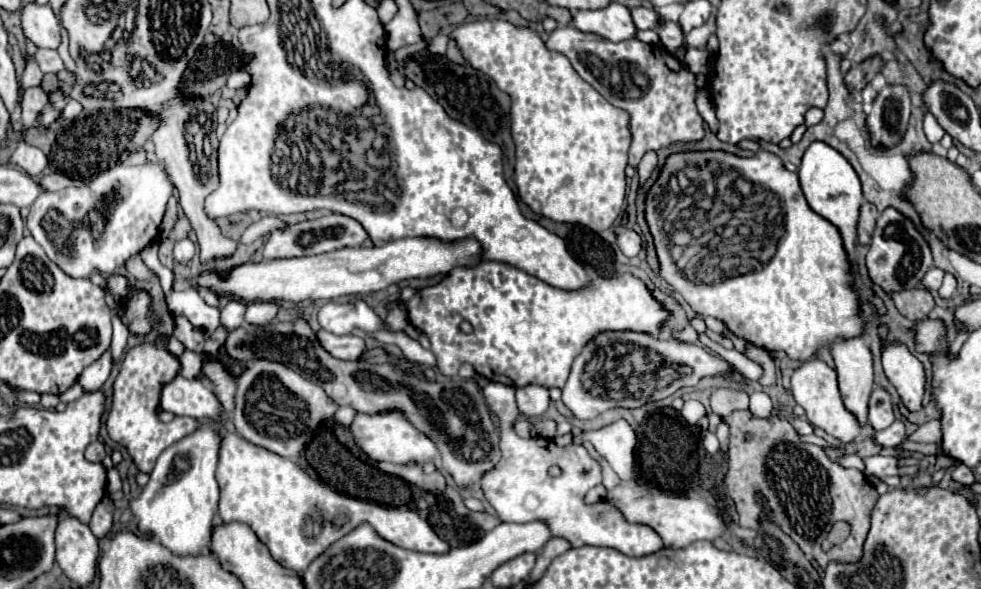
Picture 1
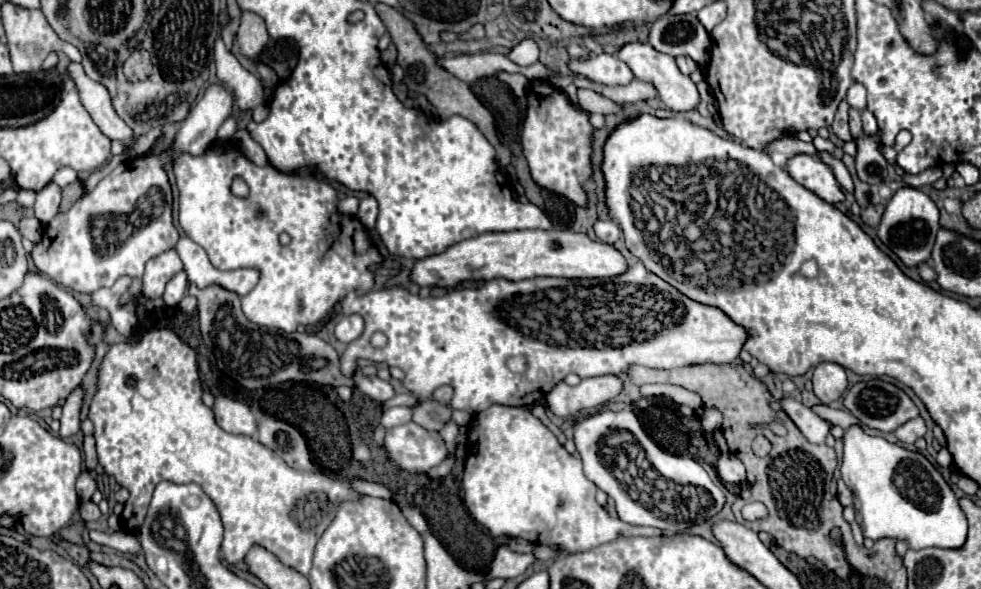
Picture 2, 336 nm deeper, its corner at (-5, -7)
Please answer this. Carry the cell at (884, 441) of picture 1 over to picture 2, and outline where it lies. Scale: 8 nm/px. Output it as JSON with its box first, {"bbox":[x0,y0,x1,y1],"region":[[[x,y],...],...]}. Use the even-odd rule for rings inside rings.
{"bbox":[894,417,926,443],"region":[[[922,417],[910,419],[894,431],[898,441],[902,441],[902,443],[914,443],[918,437],[924,437],[924,433],[926,433],[926,425],[924,425]]]}

